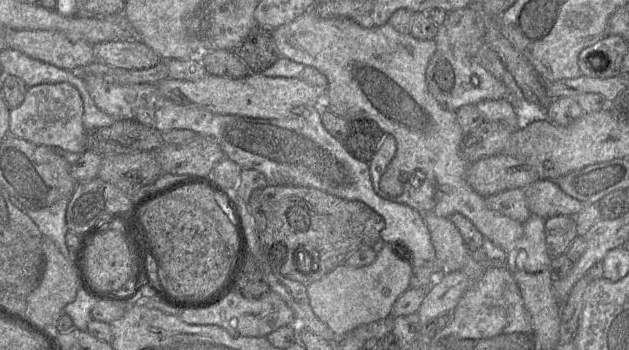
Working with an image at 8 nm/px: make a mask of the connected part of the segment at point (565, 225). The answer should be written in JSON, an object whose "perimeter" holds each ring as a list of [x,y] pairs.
{"perimeter":[[[556,215],[545,219],[545,242],[550,257],[564,254],[572,240],[578,236],[574,217]]]}

